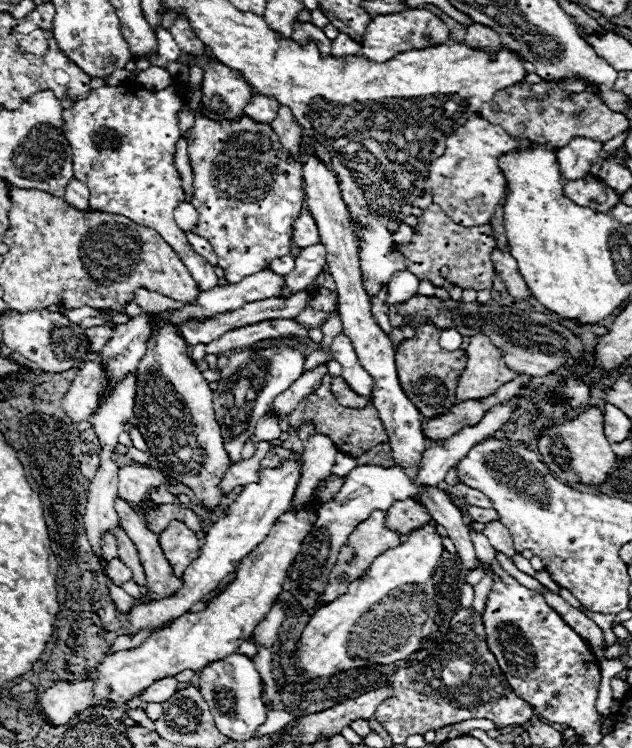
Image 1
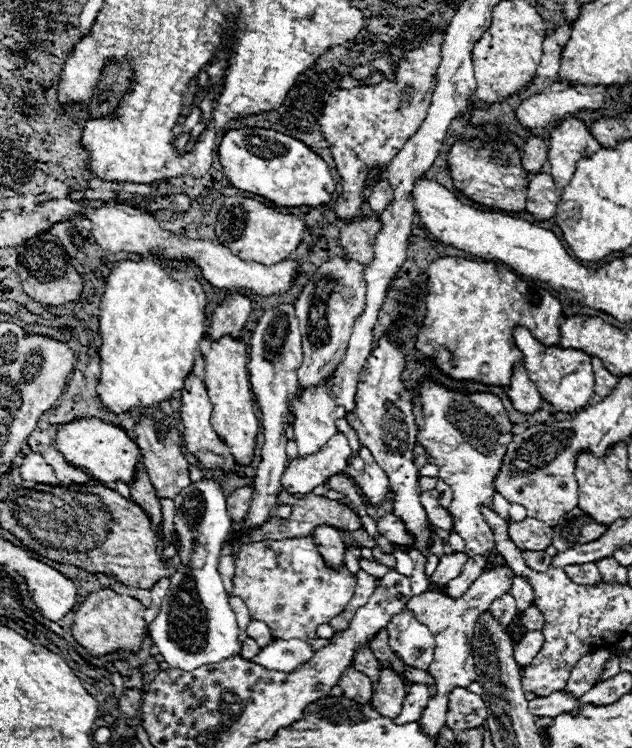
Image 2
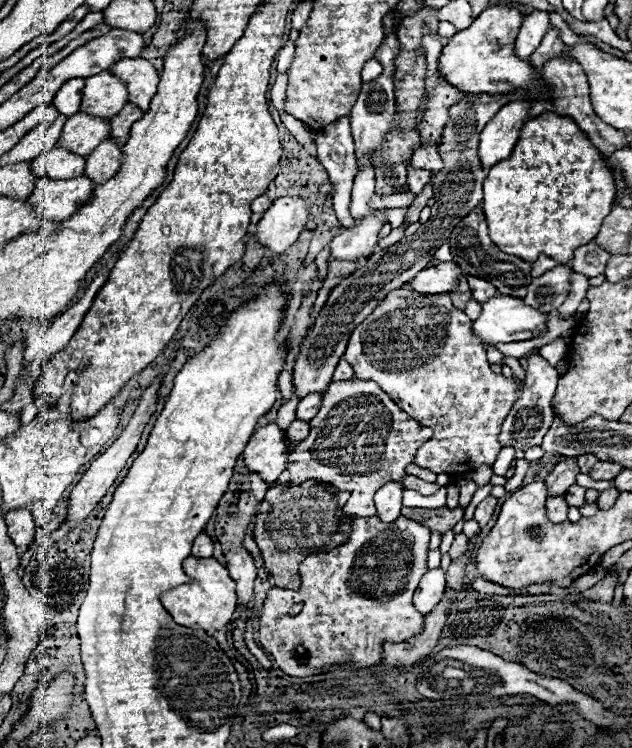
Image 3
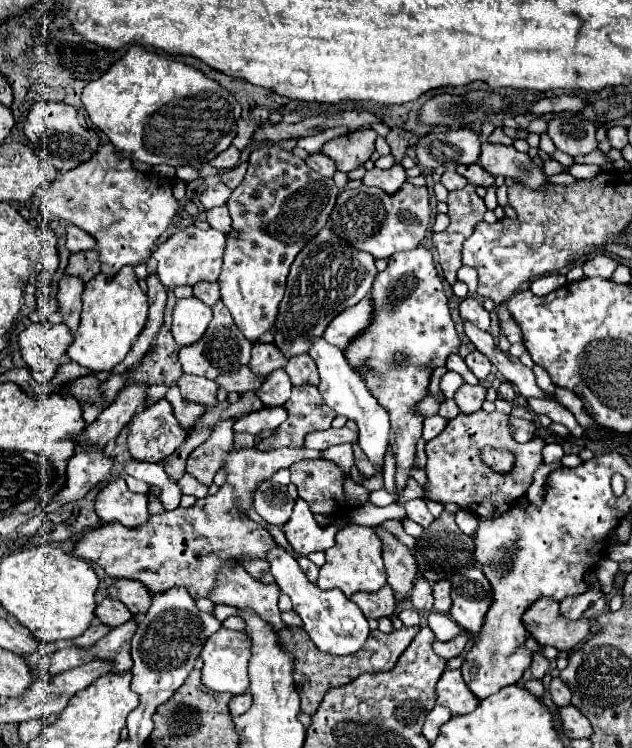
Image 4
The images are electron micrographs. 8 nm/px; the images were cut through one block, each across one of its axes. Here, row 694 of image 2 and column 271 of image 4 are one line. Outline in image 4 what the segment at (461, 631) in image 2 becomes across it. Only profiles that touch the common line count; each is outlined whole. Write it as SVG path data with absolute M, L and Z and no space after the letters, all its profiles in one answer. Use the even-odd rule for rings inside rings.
M294 386L290 400L284 404L288 410L288 420L276 428L270 438L256 444L260 450L272 448L302 448L304 436L312 430L328 430L336 412L328 408L316 386Z

